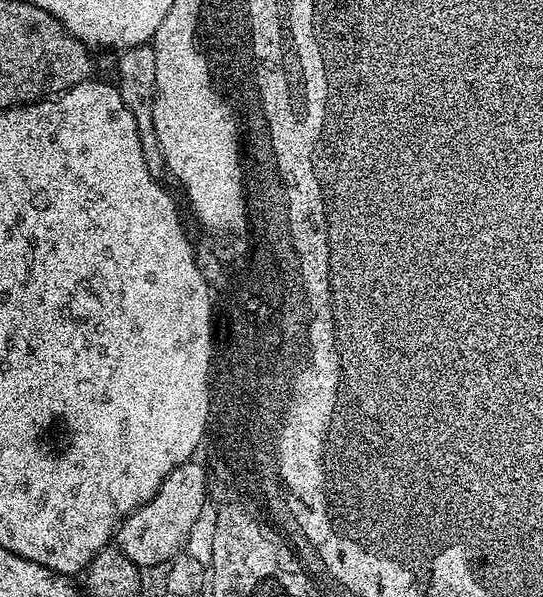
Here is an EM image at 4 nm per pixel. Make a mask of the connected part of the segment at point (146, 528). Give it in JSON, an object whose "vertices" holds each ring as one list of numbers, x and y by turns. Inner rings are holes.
{"vertices":[[197,461,181,463,173,470,163,482,161,488,153,494,142,507,136,507,134,511,122,521,120,527,115,532,116,546,123,552,135,566,142,569,157,567,168,564,186,546,189,534,192,533,192,526,195,525,201,511,207,502,207,492,205,493,205,473,206,468,201,468]]}

